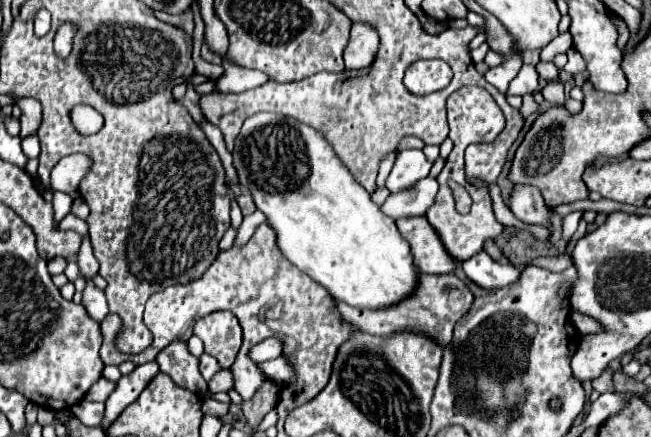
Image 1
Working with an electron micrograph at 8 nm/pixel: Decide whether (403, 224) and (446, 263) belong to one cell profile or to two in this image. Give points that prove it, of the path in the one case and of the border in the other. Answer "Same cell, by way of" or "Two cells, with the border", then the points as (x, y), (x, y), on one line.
Same cell, by way of (418, 223)

